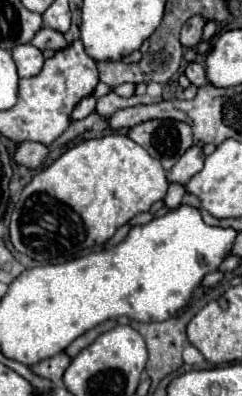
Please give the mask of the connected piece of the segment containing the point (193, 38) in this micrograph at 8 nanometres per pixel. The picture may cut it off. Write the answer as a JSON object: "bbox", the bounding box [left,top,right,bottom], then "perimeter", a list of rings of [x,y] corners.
{"bbox":[180,16,206,48],"perimeter":[[[192,16],[192,18],[184,24],[184,28],[182,28],[182,34],[180,34],[182,46],[186,46],[186,48],[196,46],[196,44],[200,42],[200,38],[202,38],[202,28],[204,28],[204,24],[206,24],[206,20],[204,20],[202,16]]]}

